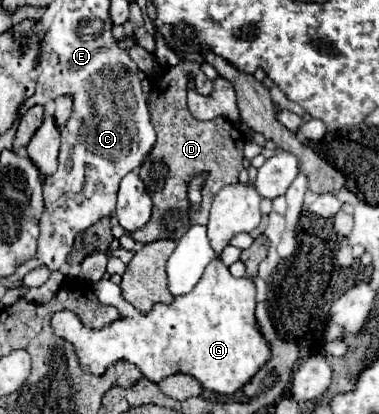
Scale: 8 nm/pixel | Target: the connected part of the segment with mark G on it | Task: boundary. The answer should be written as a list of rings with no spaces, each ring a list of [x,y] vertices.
[[[213,262],[205,268],[201,280],[195,284],[195,288],[189,294],[175,296],[171,304],[157,302],[149,312],[137,310],[133,304],[129,304],[121,296],[121,288],[113,284],[111,280],[101,279],[93,285],[93,289],[99,301],[109,306],[115,306],[119,310],[119,318],[111,322],[109,326],[103,326],[99,330],[83,326],[83,322],[71,312],[71,310],[59,310],[51,318],[53,330],[67,342],[73,344],[77,360],[81,368],[87,374],[101,376],[107,372],[107,368],[119,360],[127,360],[129,364],[137,366],[151,382],[161,382],[167,376],[173,374],[187,374],[193,376],[195,380],[201,382],[203,388],[219,392],[219,394],[235,394],[243,384],[253,378],[253,374],[267,362],[271,356],[271,350],[267,342],[263,340],[259,328],[257,328],[257,318],[255,318],[255,284],[247,276],[235,278],[227,266],[213,266]]]

